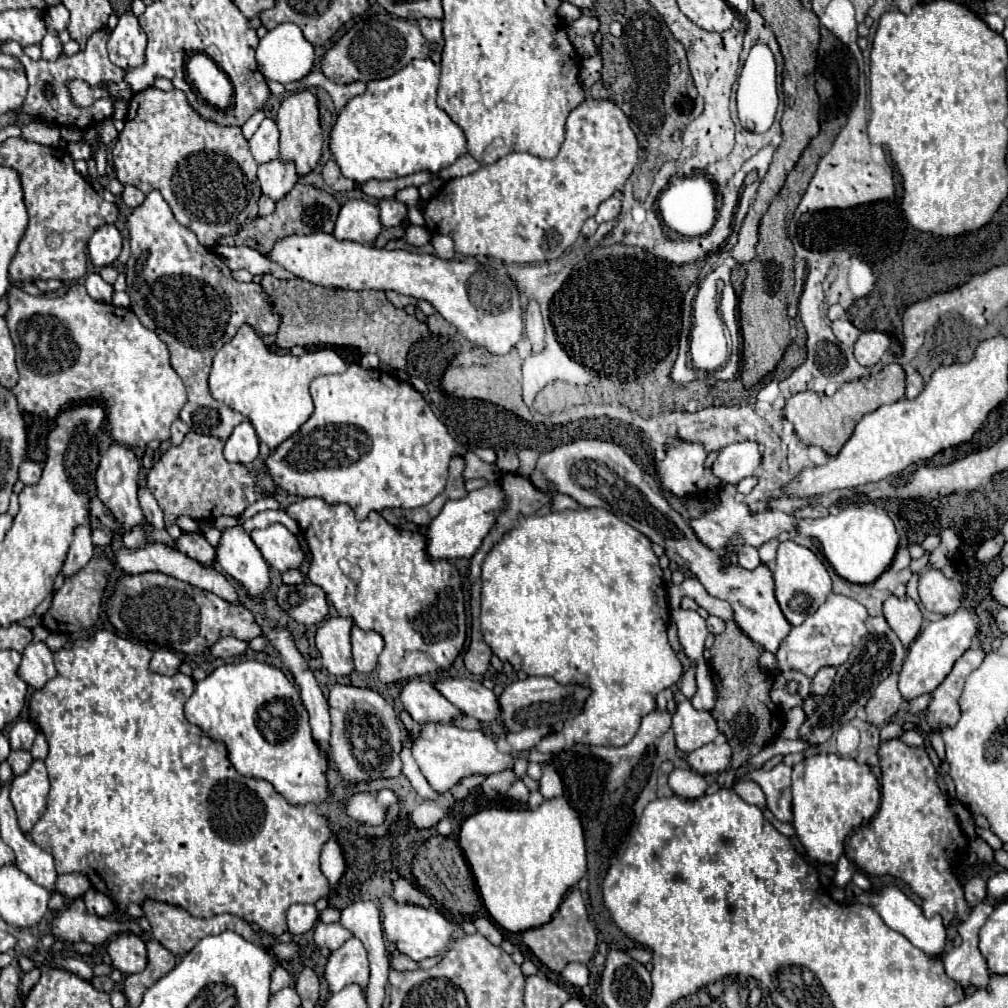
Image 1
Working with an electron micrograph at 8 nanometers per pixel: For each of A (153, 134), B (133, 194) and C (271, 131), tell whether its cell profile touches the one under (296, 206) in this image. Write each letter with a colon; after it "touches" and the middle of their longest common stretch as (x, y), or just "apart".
A: touches (237, 230)
B: apart
C: apart

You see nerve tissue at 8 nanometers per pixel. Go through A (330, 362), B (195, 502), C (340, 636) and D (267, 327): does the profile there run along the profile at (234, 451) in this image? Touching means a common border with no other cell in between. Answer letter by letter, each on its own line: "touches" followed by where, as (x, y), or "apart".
A: touches (253, 428)
B: touches (228, 459)
C: apart
D: touches (233, 429)

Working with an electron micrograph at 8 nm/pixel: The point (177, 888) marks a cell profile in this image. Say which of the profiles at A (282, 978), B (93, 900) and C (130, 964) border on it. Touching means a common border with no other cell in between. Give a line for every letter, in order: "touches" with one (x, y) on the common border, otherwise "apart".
A: apart
B: touches (106, 896)
C: apart

